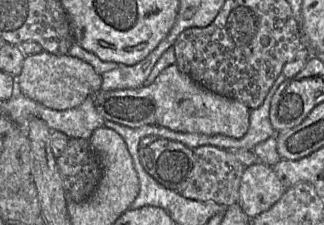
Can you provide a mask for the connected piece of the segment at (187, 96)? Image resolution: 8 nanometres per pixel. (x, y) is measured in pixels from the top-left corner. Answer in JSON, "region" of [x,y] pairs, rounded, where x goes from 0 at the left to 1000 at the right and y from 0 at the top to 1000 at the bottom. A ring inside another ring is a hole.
{"region":[[[543,284],[509,302],[460,382],[438,382],[423,396],[306,404],[284,436],[296,493],[321,533],[404,569],[485,556],[543,587],[633,600],[679,596],[719,613],[750,609],[769,569],[769,476],[735,444],[664,418],[627,391],[580,333],[559,320]]]}

